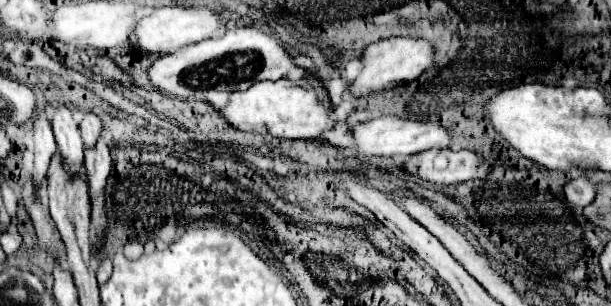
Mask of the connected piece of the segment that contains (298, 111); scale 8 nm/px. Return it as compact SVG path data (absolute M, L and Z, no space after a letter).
M286 79L260 81L250 85L246 91L234 91L224 107L220 107L220 117L248 133L270 133L280 139L316 139L322 131L332 127L332 107L322 105L316 99L318 91L308 79L290 83Z

